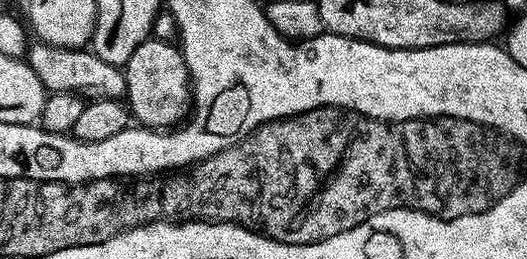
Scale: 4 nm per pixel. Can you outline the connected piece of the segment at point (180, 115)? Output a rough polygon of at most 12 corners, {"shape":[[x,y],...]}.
{"shape":[[146,38],[123,68],[139,126],[172,129],[194,107],[175,42]]}

